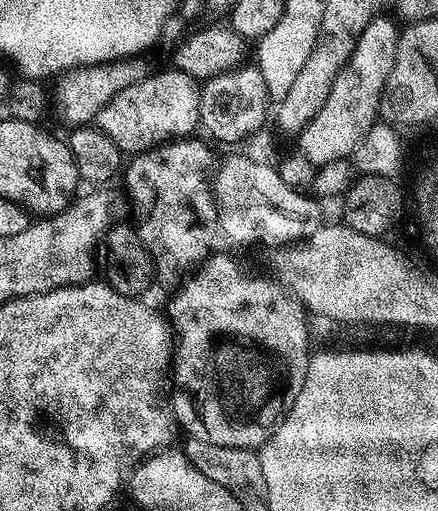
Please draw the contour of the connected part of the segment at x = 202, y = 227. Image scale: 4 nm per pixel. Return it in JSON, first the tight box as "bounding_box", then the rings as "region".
{"bounding_box":[123,139,218,287],"region":[[[173,139],[161,143],[155,149],[148,149],[145,153],[137,153],[132,161],[123,166],[124,189],[128,197],[136,201],[136,234],[142,239],[146,251],[152,260],[154,277],[157,282],[176,287],[181,284],[209,256],[212,245],[212,232],[218,229],[218,210],[216,198],[210,184],[210,177],[204,172],[211,170],[212,153],[196,139]]]}

